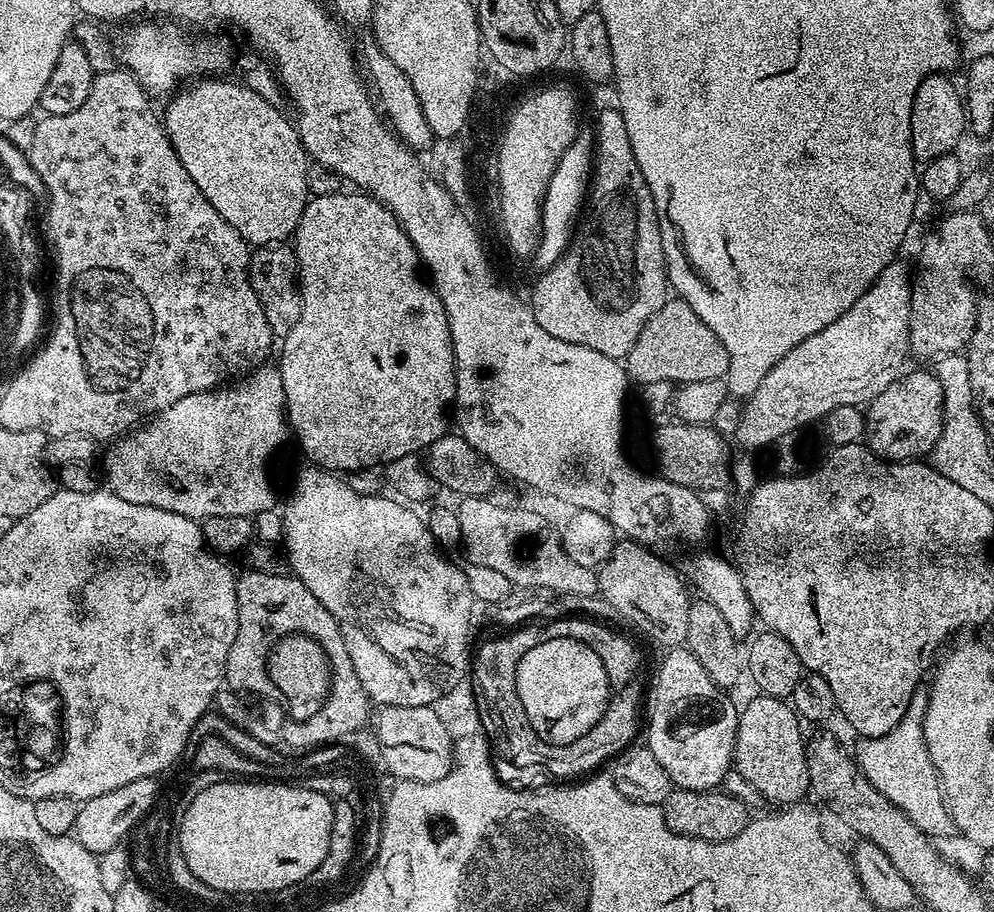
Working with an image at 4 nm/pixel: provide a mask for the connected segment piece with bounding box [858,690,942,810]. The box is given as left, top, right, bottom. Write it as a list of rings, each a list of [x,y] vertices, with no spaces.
[[[916,691],[910,698],[910,706],[906,710],[906,714],[902,714],[902,722],[898,722],[898,726],[894,726],[894,730],[890,730],[890,734],[866,736],[859,741],[858,763],[861,770],[866,773],[870,786],[874,786],[891,804],[905,810],[936,808],[939,804],[941,807],[942,804],[940,776],[936,772],[934,762],[930,762],[930,754],[926,750],[924,741],[924,707],[927,705],[927,691]]]

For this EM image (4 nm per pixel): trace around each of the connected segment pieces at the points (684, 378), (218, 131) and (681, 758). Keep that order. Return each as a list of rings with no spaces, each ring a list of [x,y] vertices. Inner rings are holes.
[[[669,298],[646,322],[642,334],[638,334],[638,342],[634,342],[634,350],[626,358],[626,375],[629,381],[643,386],[650,382],[668,382],[673,386],[681,386],[692,382],[725,379],[728,374],[728,355],[726,346],[718,342],[718,334],[690,310],[685,300]]]
[[[208,78],[203,82],[193,83],[196,84],[193,88],[186,89],[187,87],[185,87],[183,90],[177,91],[167,101],[169,104],[165,106],[164,112],[162,108],[164,129],[182,162],[182,166],[186,166],[186,174],[190,174],[190,178],[194,178],[198,190],[202,190],[202,194],[206,194],[206,202],[210,202],[210,206],[214,206],[214,210],[218,210],[218,214],[222,214],[222,218],[226,218],[226,222],[230,222],[230,226],[234,226],[234,230],[238,230],[238,234],[242,234],[242,238],[248,241],[249,245],[263,246],[287,241],[295,233],[298,222],[302,218],[302,210],[310,199],[306,182],[306,170],[310,163],[308,151],[304,149],[304,144],[300,141],[297,125],[293,121],[291,124],[284,117],[285,113],[281,109],[270,106],[270,102],[266,102],[261,96],[254,94],[254,90],[250,90],[247,83],[235,84],[232,80],[224,79],[228,78]]]
[[[681,646],[665,651],[663,655],[664,661],[656,677],[653,680],[651,678],[646,692],[646,743],[675,787],[695,792],[719,789],[724,783],[724,775],[734,764],[732,751],[736,741],[736,727],[740,721],[737,705],[732,705],[729,693],[711,680],[689,648]]]

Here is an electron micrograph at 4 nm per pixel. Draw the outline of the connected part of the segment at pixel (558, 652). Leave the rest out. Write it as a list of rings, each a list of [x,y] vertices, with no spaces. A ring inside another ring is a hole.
[[[550,638],[546,642],[538,642],[534,650],[526,650],[522,654],[522,662],[518,662],[516,671],[516,689],[518,698],[522,698],[522,707],[526,710],[526,718],[530,718],[530,726],[546,743],[564,744],[575,743],[578,738],[602,718],[607,708],[608,678],[602,660],[594,654],[590,646],[572,638]]]

